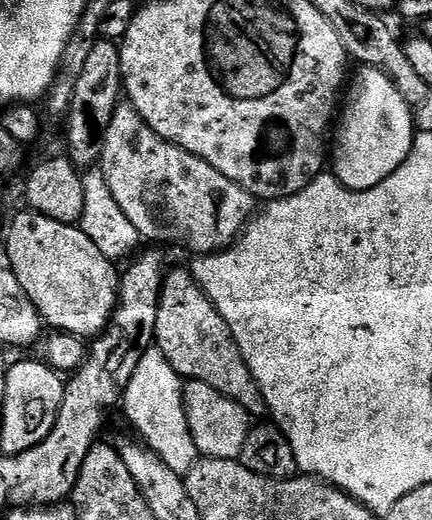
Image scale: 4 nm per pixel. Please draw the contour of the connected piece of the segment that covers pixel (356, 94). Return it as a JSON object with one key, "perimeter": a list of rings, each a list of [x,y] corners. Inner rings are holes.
{"perimeter":[[[362,66],[359,71],[355,78],[353,75],[352,81],[349,83],[348,93],[345,95],[344,105],[340,110],[340,121],[336,126],[338,151],[335,154],[333,151],[332,154],[332,166],[334,162],[332,173],[335,178],[340,180],[340,184],[344,184],[349,190],[376,188],[376,184],[388,180],[388,176],[392,176],[392,172],[396,172],[396,168],[400,168],[400,164],[404,164],[408,152],[414,146],[416,133],[415,111],[404,100],[404,96],[400,96],[400,92],[396,92],[396,84],[392,84],[390,77],[383,70],[377,70],[371,66]]]}

